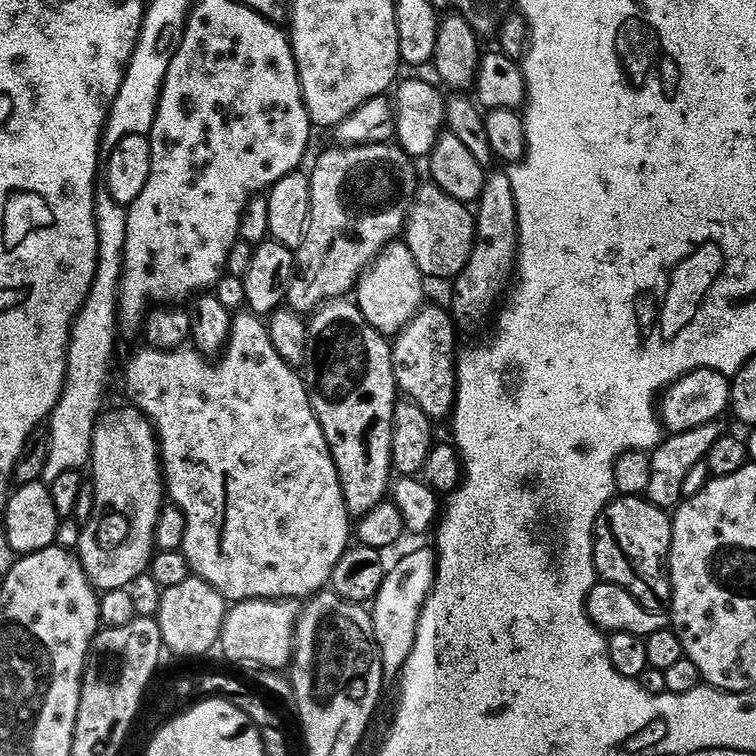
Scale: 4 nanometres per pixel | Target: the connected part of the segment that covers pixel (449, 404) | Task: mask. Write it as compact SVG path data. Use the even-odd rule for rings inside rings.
M425 306L402 329L392 344L392 365L396 387L404 392L434 422L447 421L456 406L456 369L458 367L456 328L449 309Z

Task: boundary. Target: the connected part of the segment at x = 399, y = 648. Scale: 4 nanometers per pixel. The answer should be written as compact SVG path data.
M425 546L404 558L392 572L384 575L382 586L372 601L371 637L379 651L385 681L395 681L403 673L405 662L413 652L421 610L436 581L436 558L436 551L430 546Z

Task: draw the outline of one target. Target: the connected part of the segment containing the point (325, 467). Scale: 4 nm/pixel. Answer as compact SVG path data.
M240 314L232 321L232 336L228 339L228 347L224 349L222 357L219 359L220 365L217 368L211 368L211 363L206 362L205 357L191 347L185 346L175 352L157 352L156 349L145 347L144 352L140 352L128 364L128 369L124 372L124 384L128 387L128 396L133 405L139 408L156 428L156 435L160 441L160 458L164 470L164 482L166 485L167 495L170 497L171 503L177 504L182 510L182 514L186 514L186 538L184 539L183 554L188 560L188 565L192 567L193 573L199 579L206 581L207 584L212 584L214 590L218 590L224 596L224 599L229 602L239 602L241 600L295 600L297 598L312 598L321 590L329 587L332 575L334 574L334 566L338 566L338 562L342 558L342 554L348 551L350 541L354 536L354 524L348 515L348 507L346 506L346 498L344 491L340 485L338 478L338 470L334 466L334 458L330 446L324 437L322 426L318 422L318 418L312 409L312 403L308 397L308 385L304 383L304 377L295 368L291 368L286 361L278 354L278 350L274 350L274 342L270 342L270 334L268 333L268 325L261 317L251 314Z

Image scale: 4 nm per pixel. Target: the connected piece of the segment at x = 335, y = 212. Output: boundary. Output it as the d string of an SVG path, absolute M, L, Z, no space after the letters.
M373 142L335 147L322 153L316 165L310 168L312 205L308 228L298 249L298 275L292 281L286 301L291 311L301 314L315 313L320 305L347 297L355 289L360 277L368 271L380 251L393 243L399 232L401 235L405 231L408 211L418 191L413 157L408 156L399 143Z

